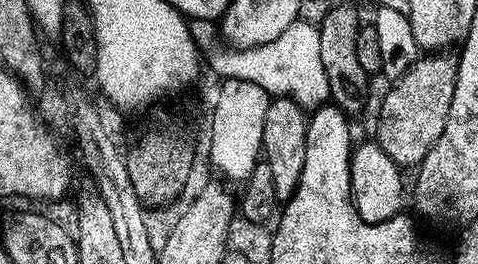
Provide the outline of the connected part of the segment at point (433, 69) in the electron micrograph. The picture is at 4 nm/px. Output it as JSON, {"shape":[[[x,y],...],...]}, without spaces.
{"shape":[[[448,52],[420,56],[392,85],[376,115],[375,141],[402,168],[418,166],[445,130],[457,80],[458,60]]]}

